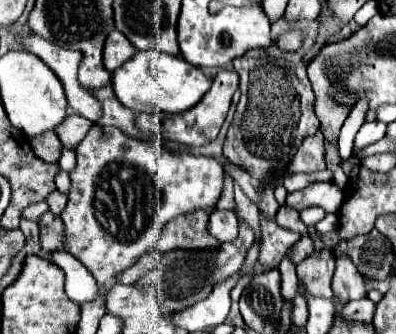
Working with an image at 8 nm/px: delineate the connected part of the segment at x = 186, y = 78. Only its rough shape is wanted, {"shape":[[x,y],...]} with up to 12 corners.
{"shape":[[138,51],[112,73],[136,113],[180,113],[210,89],[198,67]]}

